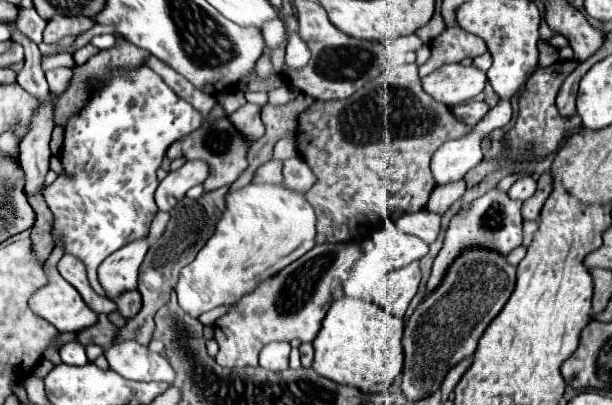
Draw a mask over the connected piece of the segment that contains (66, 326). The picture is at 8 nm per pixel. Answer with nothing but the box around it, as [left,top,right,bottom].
[30,259,98,333]

